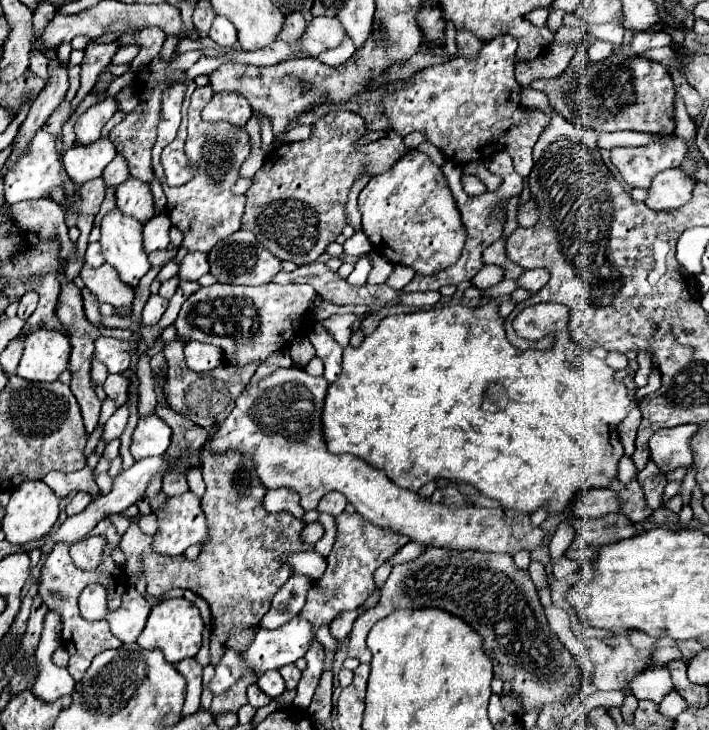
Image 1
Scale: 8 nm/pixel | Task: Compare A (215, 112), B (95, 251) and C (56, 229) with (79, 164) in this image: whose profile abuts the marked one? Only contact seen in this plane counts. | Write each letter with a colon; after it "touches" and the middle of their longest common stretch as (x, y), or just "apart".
A: apart
B: apart
C: apart

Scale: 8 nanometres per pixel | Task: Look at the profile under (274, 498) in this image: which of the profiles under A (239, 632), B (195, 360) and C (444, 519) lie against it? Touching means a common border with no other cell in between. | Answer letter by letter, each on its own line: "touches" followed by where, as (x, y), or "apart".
A: touches (277, 511)
B: apart
C: touches (294, 491)

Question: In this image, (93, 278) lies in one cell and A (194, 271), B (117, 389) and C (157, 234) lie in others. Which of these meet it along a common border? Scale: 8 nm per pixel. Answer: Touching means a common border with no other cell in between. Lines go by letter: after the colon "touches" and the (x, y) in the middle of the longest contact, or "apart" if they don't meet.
A: apart
B: apart
C: apart

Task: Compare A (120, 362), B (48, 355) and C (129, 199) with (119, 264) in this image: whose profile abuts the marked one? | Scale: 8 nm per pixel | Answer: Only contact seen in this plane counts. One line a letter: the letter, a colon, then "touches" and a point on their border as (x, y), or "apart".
A: apart
B: apart
C: touches (129, 216)

